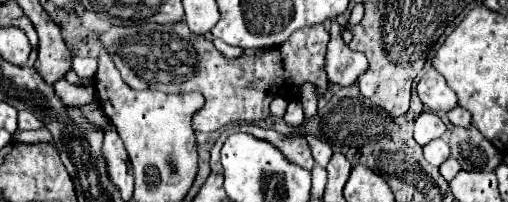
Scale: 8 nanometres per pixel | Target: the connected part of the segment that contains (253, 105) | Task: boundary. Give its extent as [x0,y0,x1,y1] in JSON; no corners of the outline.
[98,21,330,133]

